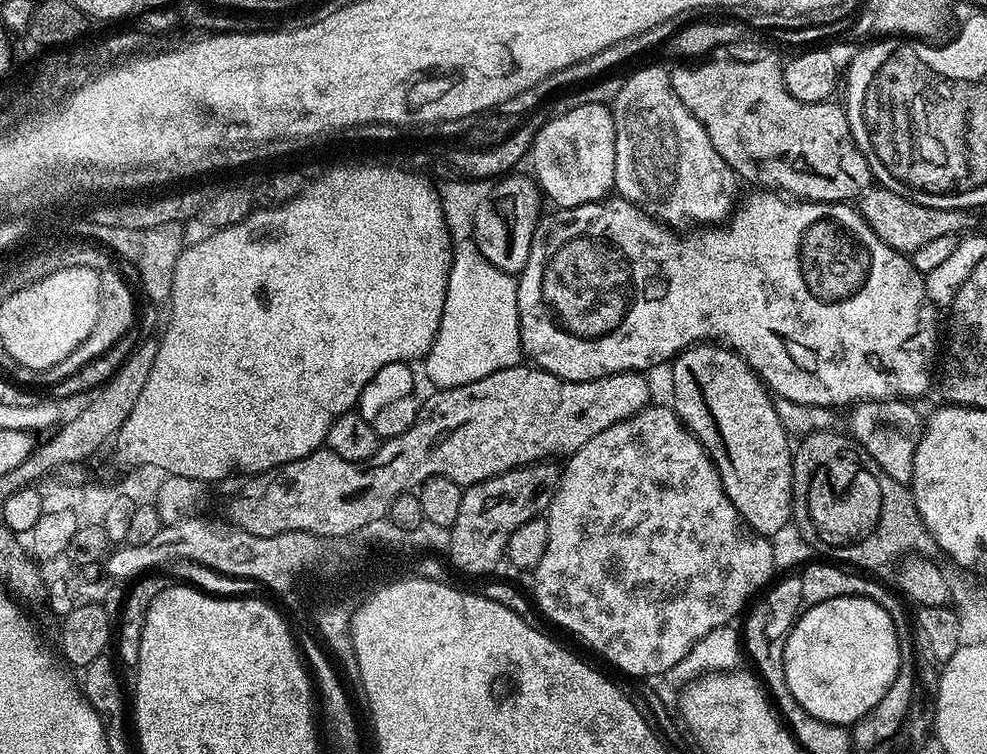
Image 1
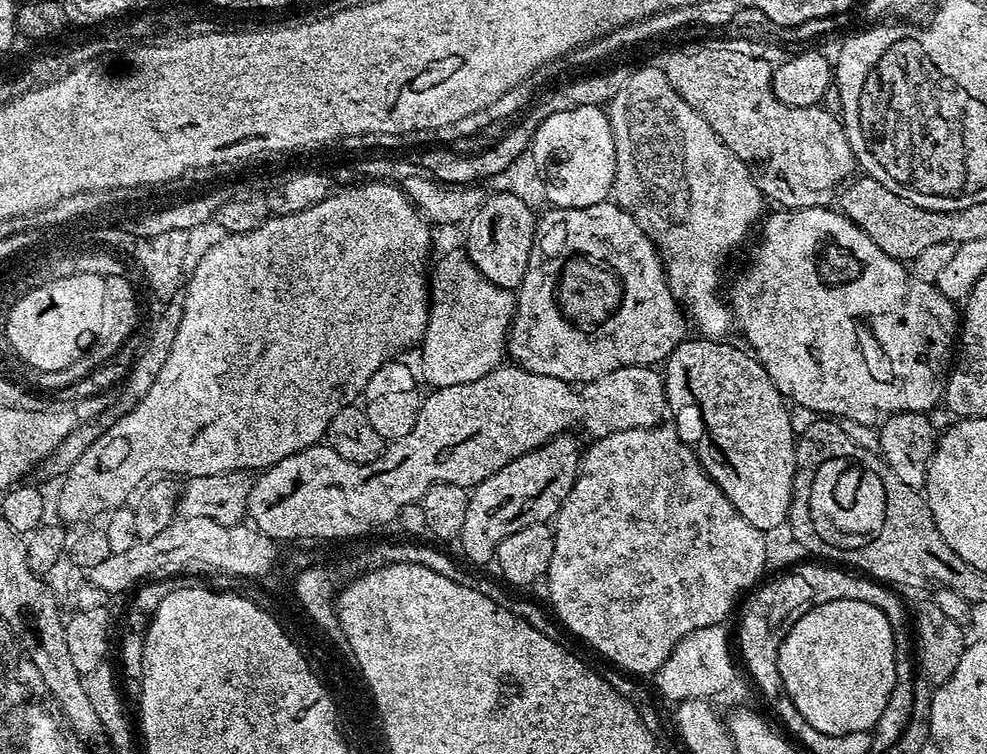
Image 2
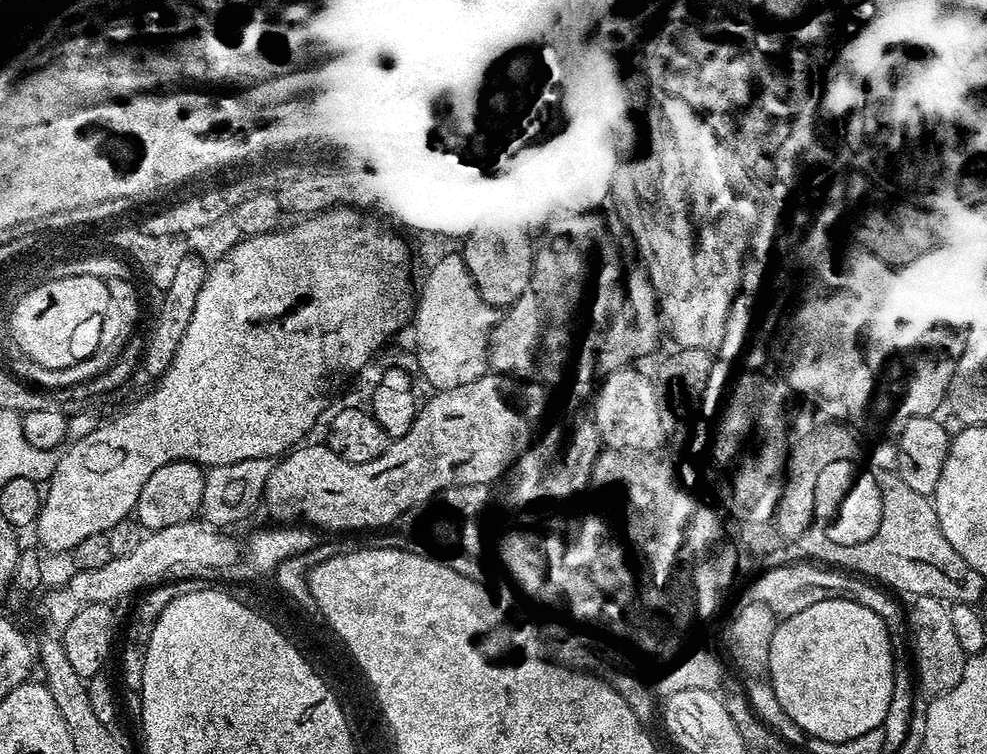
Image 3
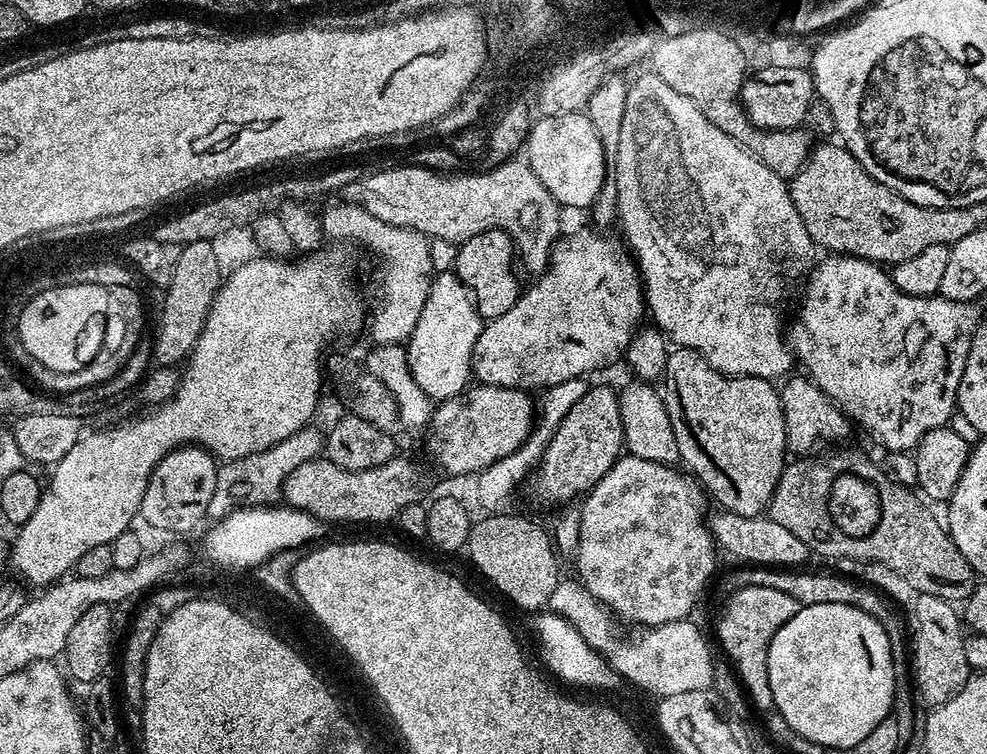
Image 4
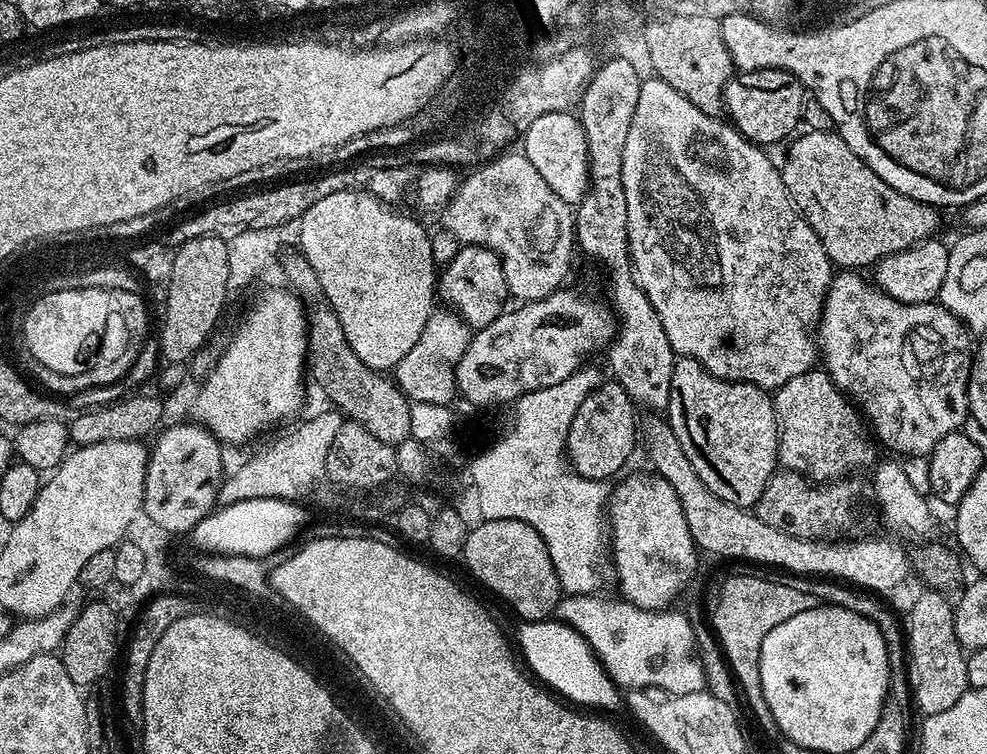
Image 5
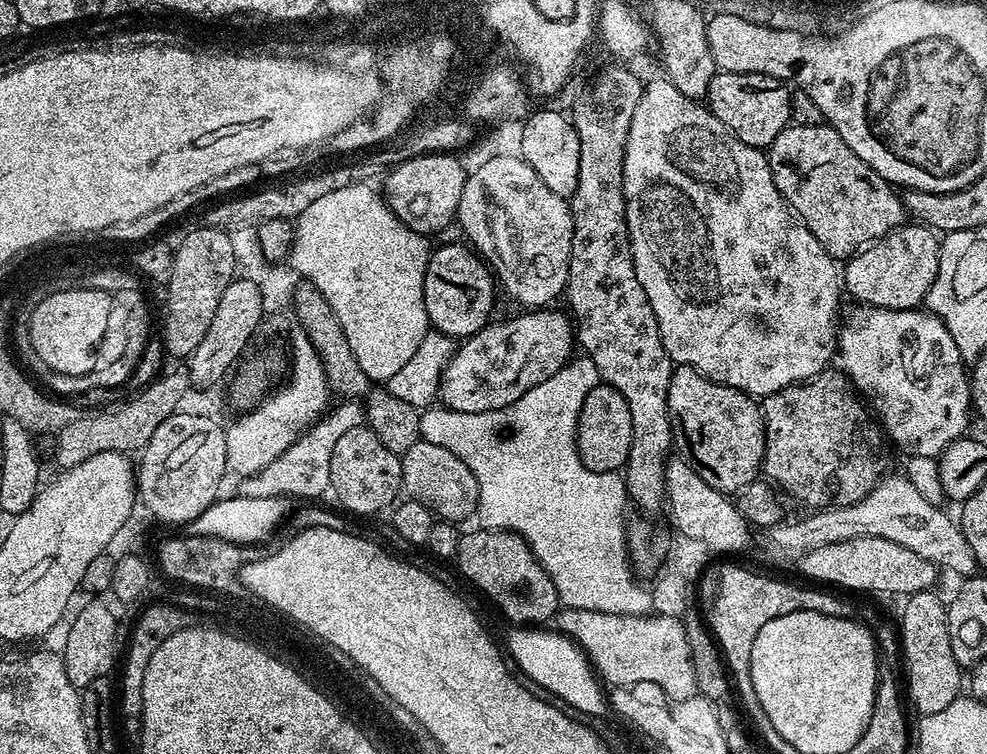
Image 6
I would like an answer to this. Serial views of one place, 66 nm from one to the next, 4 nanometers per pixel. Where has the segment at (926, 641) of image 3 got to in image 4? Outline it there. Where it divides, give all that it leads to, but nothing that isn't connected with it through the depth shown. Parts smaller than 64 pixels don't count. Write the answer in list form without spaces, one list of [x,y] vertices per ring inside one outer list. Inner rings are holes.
[[[919,594],[912,604],[912,613],[908,616],[908,628],[912,631],[910,645],[910,676],[914,681],[914,692],[920,696],[925,705],[944,704],[962,686],[966,686],[970,669],[966,662],[964,645],[965,629],[962,627],[962,616],[954,609],[953,601],[934,598],[934,594]]]

